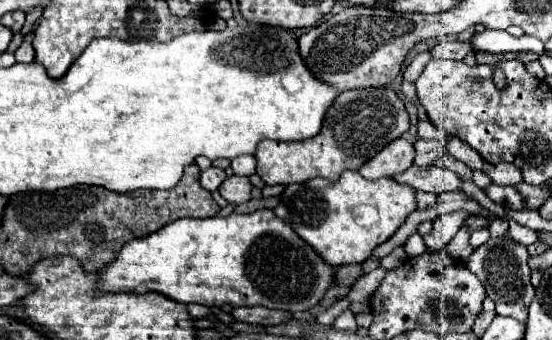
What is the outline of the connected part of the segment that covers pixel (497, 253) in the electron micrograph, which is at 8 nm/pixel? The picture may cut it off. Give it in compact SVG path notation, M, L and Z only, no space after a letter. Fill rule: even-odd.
M493 219L489 223L489 241L483 243L481 247L477 247L469 259L467 259L467 267L469 271L473 271L479 281L485 285L485 291L487 295L495 301L495 307L497 307L497 315L503 315L503 317L513 317L521 323L527 321L527 309L529 309L529 303L535 295L535 289L531 287L529 283L529 265L527 265L527 259L529 259L529 253L527 253L527 247L517 243L517 241L507 241L505 235L507 235L507 221L505 219ZM493 273L499 273L497 275L497 281L491 283L491 275Z

